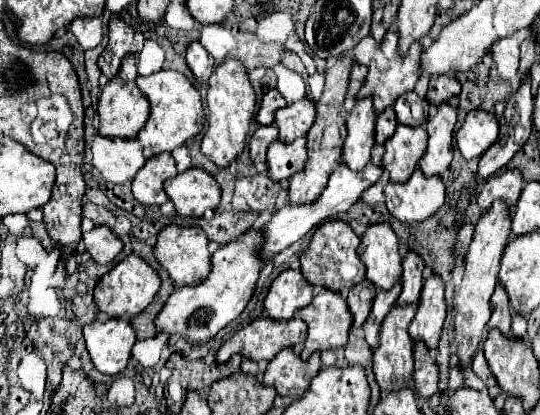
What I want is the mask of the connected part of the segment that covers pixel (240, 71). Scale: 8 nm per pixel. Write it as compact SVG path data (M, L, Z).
M227 59L225 63L215 67L213 81L207 93L207 107L209 107L209 127L201 141L201 153L211 159L219 169L225 169L231 161L235 161L245 145L249 123L255 115L255 91L247 79L247 71L237 59Z

